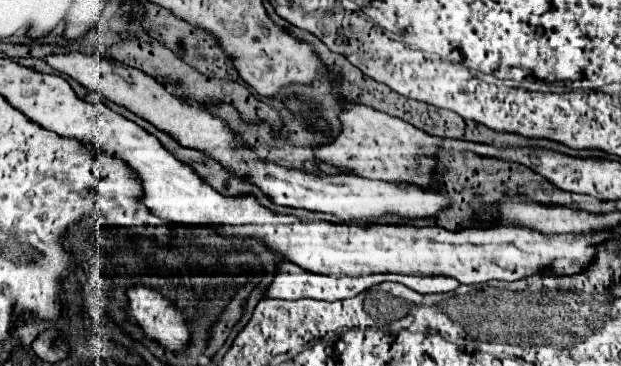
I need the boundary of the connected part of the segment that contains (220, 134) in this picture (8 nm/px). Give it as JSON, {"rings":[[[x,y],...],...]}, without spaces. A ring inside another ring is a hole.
{"rings":[[[71,52],[61,56],[49,56],[47,64],[61,74],[71,76],[81,86],[99,92],[107,100],[125,106],[139,118],[153,124],[157,130],[169,134],[175,142],[185,148],[195,148],[209,154],[215,162],[219,162],[231,174],[247,180],[249,184],[257,186],[265,196],[269,196],[277,206],[287,208],[305,208],[311,212],[325,212],[341,218],[343,222],[355,220],[375,220],[379,216],[397,216],[401,220],[421,220],[421,218],[437,218],[441,210],[449,208],[453,202],[437,192],[427,192],[415,184],[407,182],[381,182],[381,180],[367,180],[353,174],[313,174],[297,168],[285,168],[273,164],[269,160],[259,158],[243,140],[241,134],[233,132],[231,126],[205,112],[195,104],[187,104],[177,96],[169,94],[161,84],[157,84],[151,76],[143,74],[137,68],[129,68],[117,62],[101,62],[91,56]]]}

